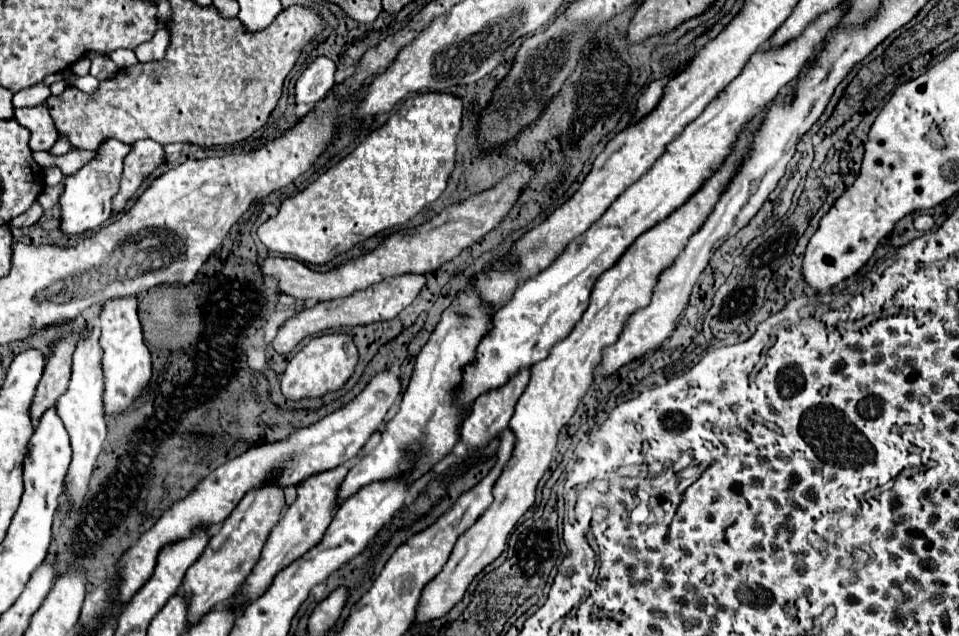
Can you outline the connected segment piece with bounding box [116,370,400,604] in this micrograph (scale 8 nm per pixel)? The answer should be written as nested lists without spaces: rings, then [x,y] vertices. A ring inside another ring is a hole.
[[[384,370],[384,372],[376,374],[370,380],[370,384],[352,402],[348,402],[340,410],[332,412],[330,416],[326,416],[326,418],[322,418],[316,424],[310,424],[306,428],[294,430],[284,440],[278,440],[278,442],[272,442],[272,444],[252,446],[242,456],[238,456],[234,460],[228,460],[224,466],[216,468],[210,476],[206,476],[192,490],[190,496],[182,498],[172,508],[168,508],[162,514],[162,518],[150,530],[146,530],[132,548],[128,548],[124,552],[122,560],[116,566],[116,568],[122,568],[120,570],[122,602],[126,604],[136,594],[136,590],[152,576],[156,556],[158,556],[158,552],[164,544],[188,538],[190,532],[198,526],[212,526],[212,524],[224,522],[232,514],[232,510],[238,506],[238,502],[244,498],[244,494],[248,490],[252,490],[254,486],[262,484],[266,480],[266,476],[276,474],[280,484],[294,486],[294,484],[314,476],[316,472],[332,470],[332,468],[352,460],[358,454],[358,450],[362,450],[366,440],[378,430],[386,412],[396,402],[398,394],[400,394],[398,376]]]

